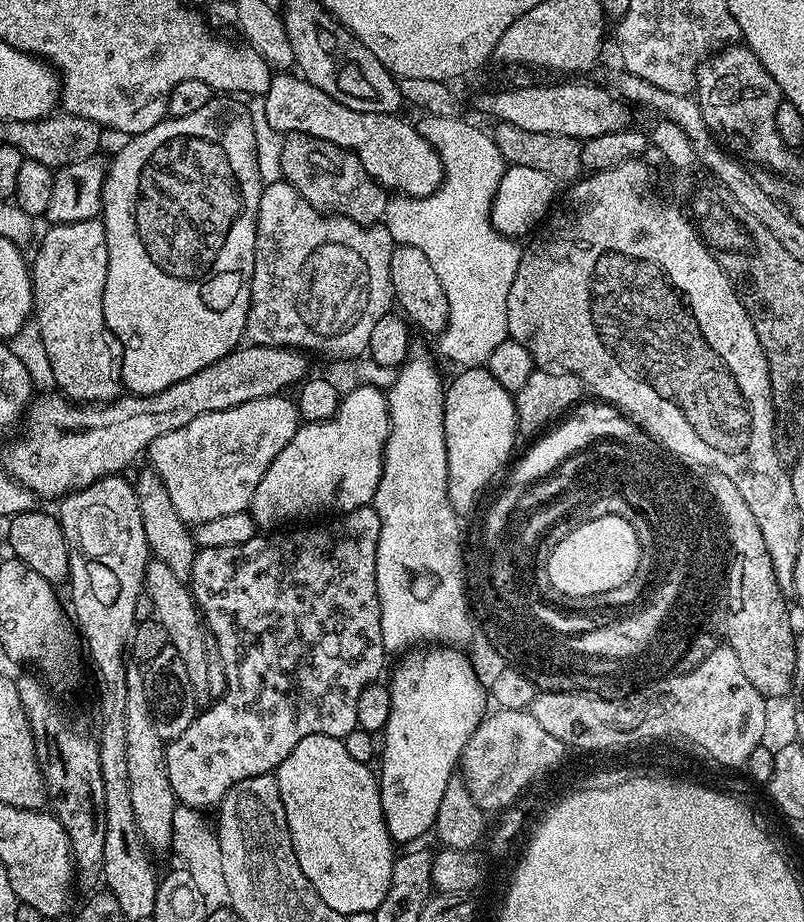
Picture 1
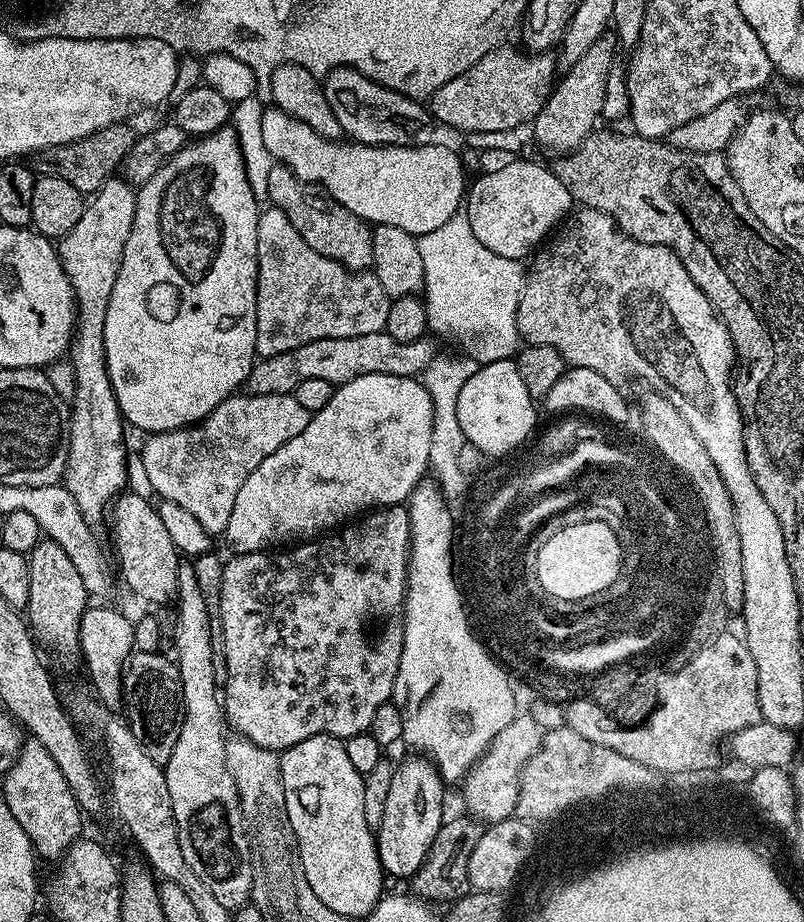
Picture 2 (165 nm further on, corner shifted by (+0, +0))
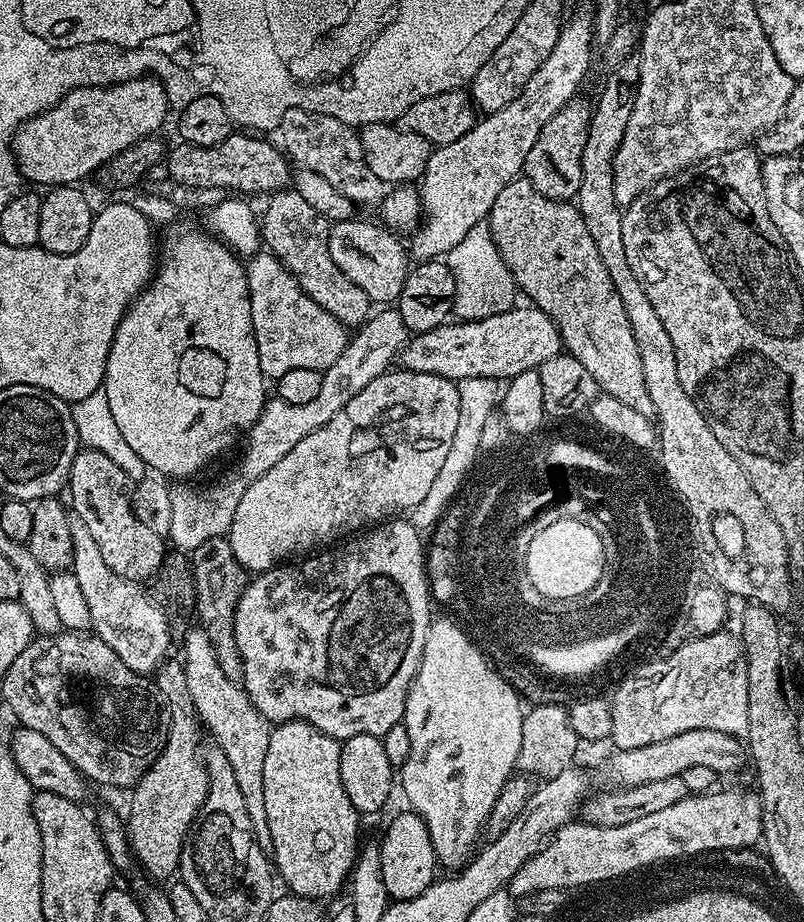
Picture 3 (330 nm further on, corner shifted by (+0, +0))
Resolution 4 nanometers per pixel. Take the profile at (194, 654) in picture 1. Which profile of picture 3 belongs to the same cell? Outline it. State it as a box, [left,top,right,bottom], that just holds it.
[68,447,166,581]

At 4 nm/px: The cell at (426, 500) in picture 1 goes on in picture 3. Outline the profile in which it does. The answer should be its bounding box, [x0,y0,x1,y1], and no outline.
[398,619,525,870]

